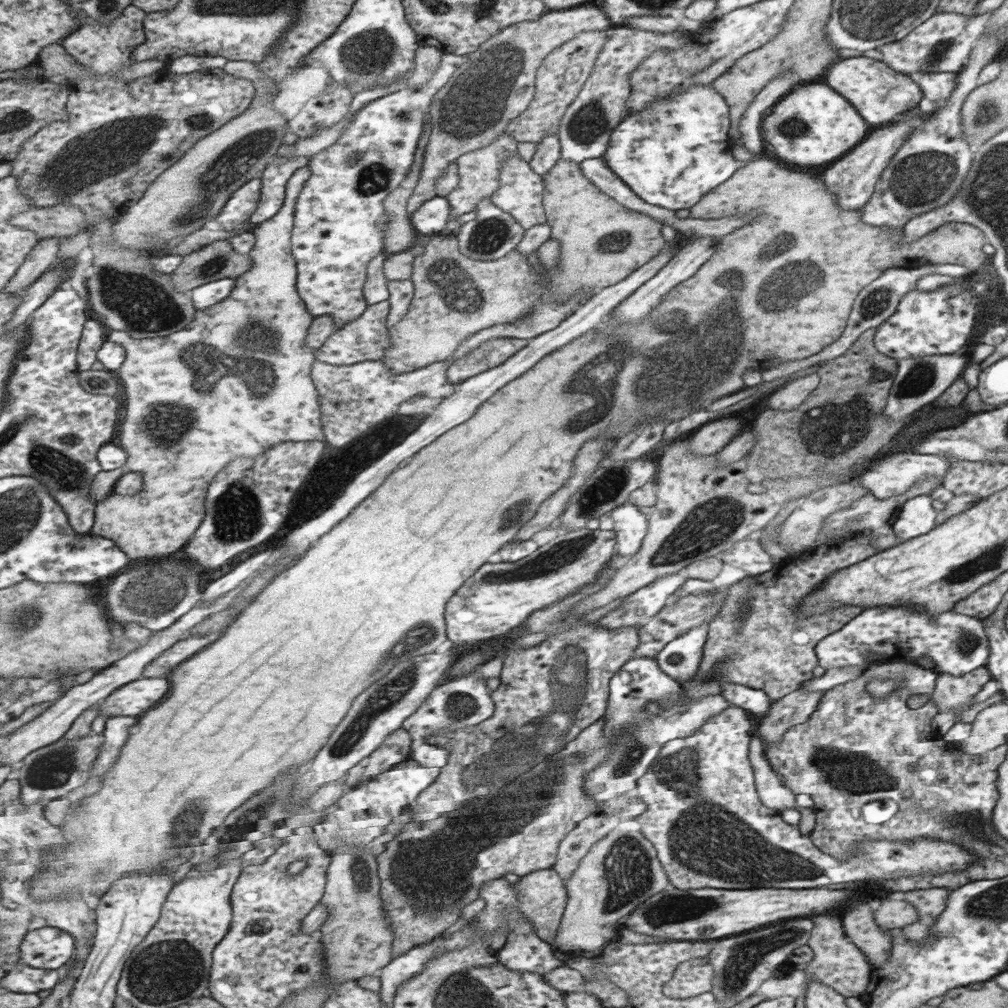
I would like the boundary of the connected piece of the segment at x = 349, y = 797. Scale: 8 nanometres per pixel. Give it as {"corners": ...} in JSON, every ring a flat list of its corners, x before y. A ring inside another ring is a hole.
{"corners":[[411,758,411,760,401,762,371,780,355,784,347,794,343,794,341,800,337,800,337,810,333,814,325,816,325,822,321,820,319,824,311,826,311,830,317,836,319,846,323,846,325,852,333,852,343,840,347,844,363,844,365,846,375,836,383,834,385,826,397,814,401,814,403,806,411,804,423,788,427,788,431,782,437,780,439,774,441,774,441,768,421,766]]}

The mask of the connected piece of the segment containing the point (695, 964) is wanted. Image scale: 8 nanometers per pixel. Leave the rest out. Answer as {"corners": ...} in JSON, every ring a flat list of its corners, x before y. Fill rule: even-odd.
{"corners":[[705,958,685,960,673,972,673,978,663,984,661,992,667,998,689,998,699,996,703,992,711,992,713,988,713,966]]}

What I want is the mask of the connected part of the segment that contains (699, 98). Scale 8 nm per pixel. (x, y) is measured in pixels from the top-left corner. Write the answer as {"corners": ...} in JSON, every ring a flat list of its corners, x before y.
{"corners":[[691,84,689,88,673,96,653,100,641,110,631,112,627,118,623,118,611,132,609,148,605,150,603,160,645,204,687,214,689,208,709,196,713,188,725,184,731,178,733,170,737,170,737,162,733,160,729,150,729,120,729,106,725,98,713,90,711,84]]}

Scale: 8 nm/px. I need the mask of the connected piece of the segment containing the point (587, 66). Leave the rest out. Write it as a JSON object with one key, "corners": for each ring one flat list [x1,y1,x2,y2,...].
{"corners":[[581,32,573,40,565,42,563,46,555,48,545,56,541,62,541,68,535,76,535,98,531,100,529,108,517,116,511,124,507,124,505,134,513,138,513,142,539,142,549,132,559,132,561,120,571,106,571,102,581,92,583,84,589,80,593,66,597,64,597,56,601,54,601,48,605,48,605,32]]}

